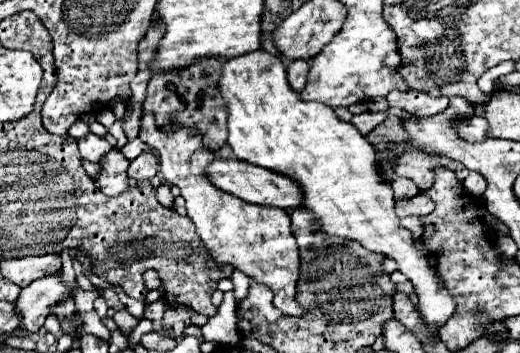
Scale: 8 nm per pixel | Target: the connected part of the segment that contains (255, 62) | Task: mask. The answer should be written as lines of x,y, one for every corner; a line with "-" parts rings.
256,50
226,60
220,70
218,90
220,96
224,98
224,108
228,112
228,146
232,148
234,156
250,164
294,178
304,188
304,196
306,196
304,206
314,212
326,234
358,240
366,250
394,258
400,264
398,270
406,274
406,278
414,284
414,290
420,298
418,302
420,314
426,320
430,332
436,334
438,326
452,316
456,304
446,290
440,290
440,280
436,278
434,270
428,266
424,254
420,254
414,248
410,230
402,228
394,212
392,186
382,184
376,172
376,148
356,130
354,124
340,120
332,108
320,102
304,102
300,94
292,90
292,86
288,84
286,68
282,60
278,56
268,54
266,50

